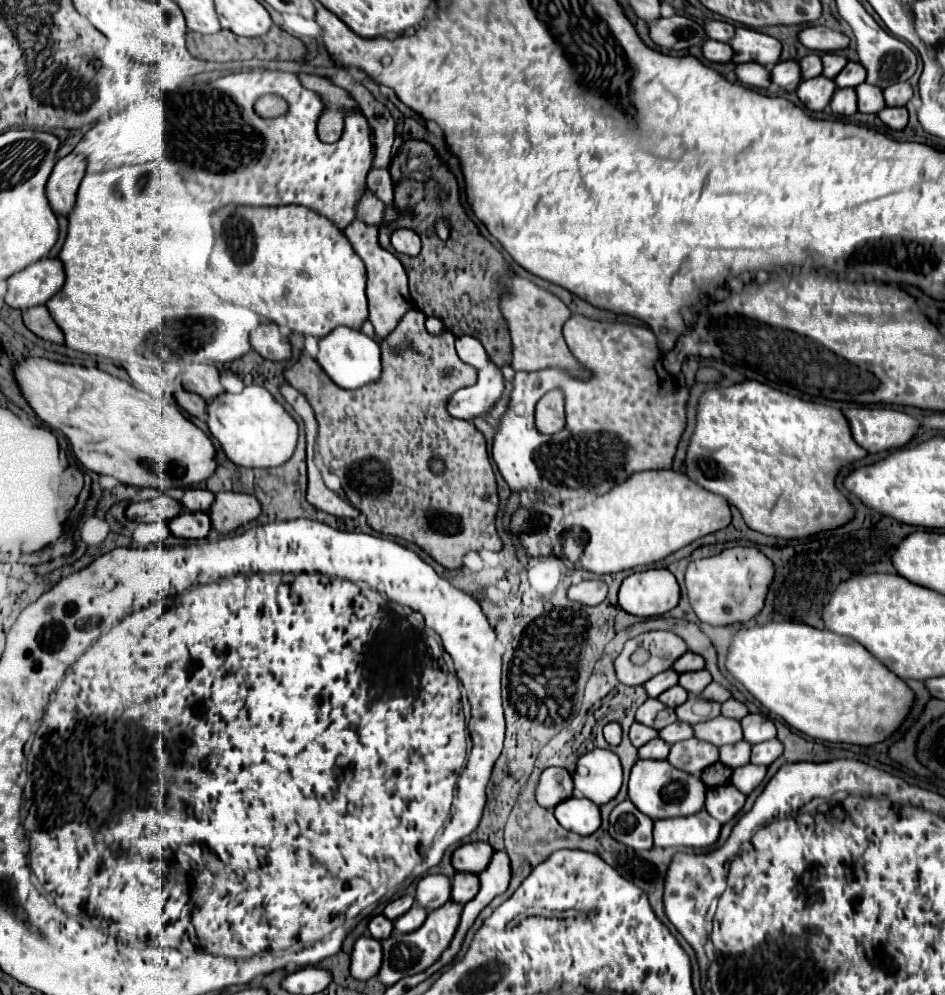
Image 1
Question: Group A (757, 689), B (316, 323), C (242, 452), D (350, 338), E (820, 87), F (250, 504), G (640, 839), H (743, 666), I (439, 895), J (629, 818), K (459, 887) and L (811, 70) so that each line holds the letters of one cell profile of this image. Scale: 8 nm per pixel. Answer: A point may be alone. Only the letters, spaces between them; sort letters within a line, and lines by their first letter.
A H
B
C
D
E
F
G J
I
K
L

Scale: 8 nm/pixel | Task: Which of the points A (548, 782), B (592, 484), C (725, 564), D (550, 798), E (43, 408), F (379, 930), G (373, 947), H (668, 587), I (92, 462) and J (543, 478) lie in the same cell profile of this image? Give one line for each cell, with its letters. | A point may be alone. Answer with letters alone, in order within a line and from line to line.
A D
B J
C
E I
F
G
H

